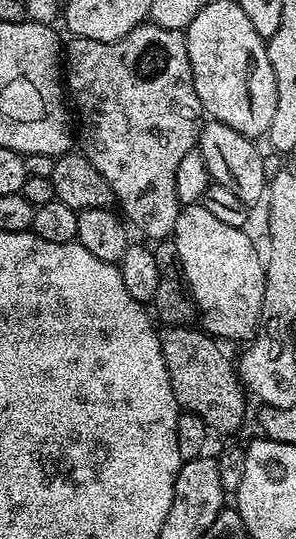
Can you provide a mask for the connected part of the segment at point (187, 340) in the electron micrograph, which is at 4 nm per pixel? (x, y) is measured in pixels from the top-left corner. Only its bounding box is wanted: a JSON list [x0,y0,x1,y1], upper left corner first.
[161,325,248,433]

